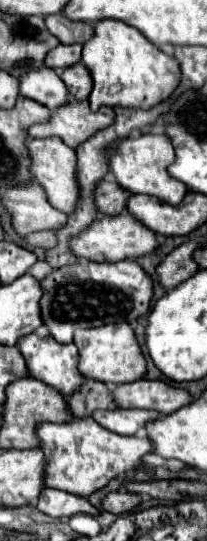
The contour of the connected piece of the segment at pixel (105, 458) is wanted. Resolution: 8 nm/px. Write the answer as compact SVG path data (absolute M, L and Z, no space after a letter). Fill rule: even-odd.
M73 418L61 424L43 422L37 426L37 438L39 448L45 454L45 486L85 498L97 488L103 488L111 478L135 470L141 464L143 454L151 452L149 438L113 434L93 418Z

